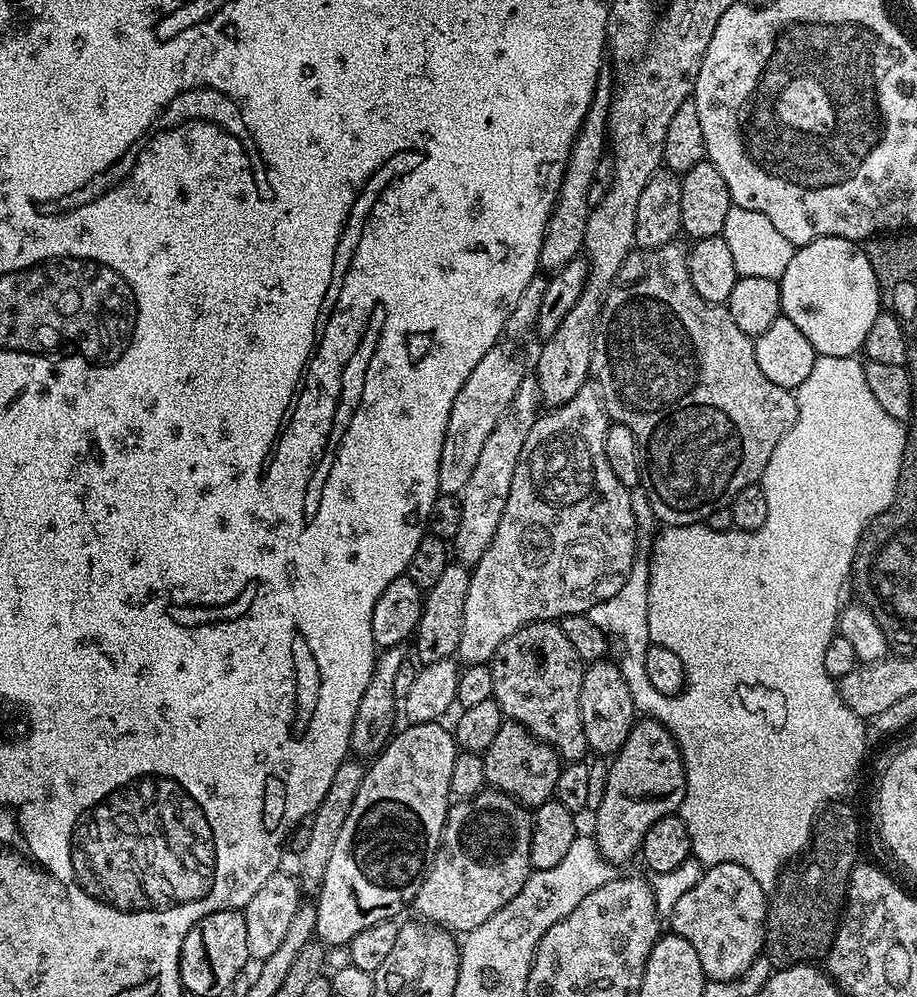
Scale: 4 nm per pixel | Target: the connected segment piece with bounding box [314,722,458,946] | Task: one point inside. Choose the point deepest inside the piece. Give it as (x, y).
(389, 841)

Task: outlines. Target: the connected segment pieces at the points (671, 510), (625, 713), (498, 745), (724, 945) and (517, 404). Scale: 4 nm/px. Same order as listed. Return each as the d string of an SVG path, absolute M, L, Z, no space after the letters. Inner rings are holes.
M673 242L657 248L641 248L628 255L628 261L618 270L610 290L604 294L604 304L600 307L600 318L594 325L596 337L594 350L590 358L592 367L590 376L594 387L600 393L600 401L608 412L609 421L630 426L630 434L640 447L642 457L642 487L648 491L650 506L654 506L654 514L661 525L699 524L707 521L714 510L731 505L733 498L746 486L757 483L766 470L766 462L770 462L770 454L774 454L774 446L778 446L780 439L794 426L796 421L796 398L789 389L774 386L762 369L758 367L756 346L753 337L742 334L734 318L730 318L727 307L722 304L706 302L694 290L694 282L690 282L688 269L688 254L685 245Z
M611 659L593 660L584 669L582 690L578 694L578 706L582 718L582 730L586 734L589 749L600 758L611 758L630 734L632 725L638 719L634 706L633 685L626 678L622 678L619 663L610 662Z
M505 719L494 742L490 742L490 746L482 755L484 778L493 789L505 792L507 796L520 801L529 810L535 810L541 804L553 799L562 767L560 756L550 745L543 744L536 736L531 736L522 725Z
M734 862L713 864L701 875L698 886L686 890L686 894L682 894L682 898L675 903L670 917L671 931L694 946L708 980L738 980L751 973L753 962L764 951L764 917L767 914L766 893L758 882L754 882L754 874L750 874L750 870Z
M525 378L518 386L518 394L514 394L510 406L506 406L506 414L498 418L498 426L490 430L490 438L486 438L486 443L482 446L482 455L474 466L474 474L470 474L470 482L466 482L459 497L462 523L458 526L458 534L450 542L451 551L459 563L475 566L482 554L486 554L486 546L494 542L498 522L502 522L502 510L506 510L510 482L514 482L514 466L518 466L522 446L526 446L526 438L530 434L530 426L534 426L536 417L541 412L538 382L534 378Z

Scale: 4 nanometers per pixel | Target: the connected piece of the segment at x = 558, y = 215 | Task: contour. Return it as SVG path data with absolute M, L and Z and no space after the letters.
M601 70L598 74L590 108L586 110L586 118L582 118L580 132L576 136L568 155L568 165L562 178L560 194L556 198L556 205L552 207L552 213L542 238L540 268L545 273L557 272L559 268L566 266L571 260L575 260L581 255L584 247L584 231L586 230L586 222L590 211L587 202L587 191L590 190L593 180L596 179L596 168L599 167L606 154L608 112L612 109L613 95L613 73L608 70Z

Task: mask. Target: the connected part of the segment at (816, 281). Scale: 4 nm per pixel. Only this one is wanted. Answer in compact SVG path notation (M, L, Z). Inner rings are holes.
M827 236L818 238L809 244L801 244L795 249L790 258L790 266L786 266L786 274L779 278L780 282L780 311L788 317L802 334L814 346L821 356L856 356L866 342L866 334L874 318L882 310L882 293L880 283L876 281L874 270L868 261L867 251L857 241Z

